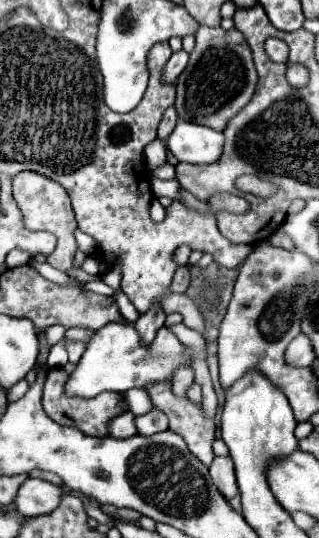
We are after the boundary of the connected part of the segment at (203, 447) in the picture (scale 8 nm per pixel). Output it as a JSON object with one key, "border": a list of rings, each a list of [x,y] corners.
{"border":[[[170,382],[152,384],[146,390],[154,408],[162,410],[168,416],[170,430],[186,440],[190,452],[200,458],[204,466],[210,466],[214,460],[214,422],[206,420],[202,410],[188,398],[176,398],[170,390]]]}

